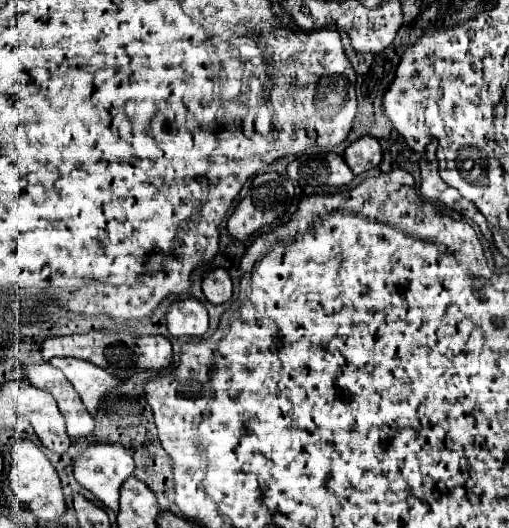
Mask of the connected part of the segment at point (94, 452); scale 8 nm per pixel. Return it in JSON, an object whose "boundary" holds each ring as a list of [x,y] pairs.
{"boundary":[[[93,442],[89,444],[75,460],[73,460],[73,476],[75,480],[93,492],[99,500],[103,500],[111,510],[117,512],[119,508],[119,488],[127,476],[133,474],[133,458],[121,444],[105,444],[105,442]]]}

